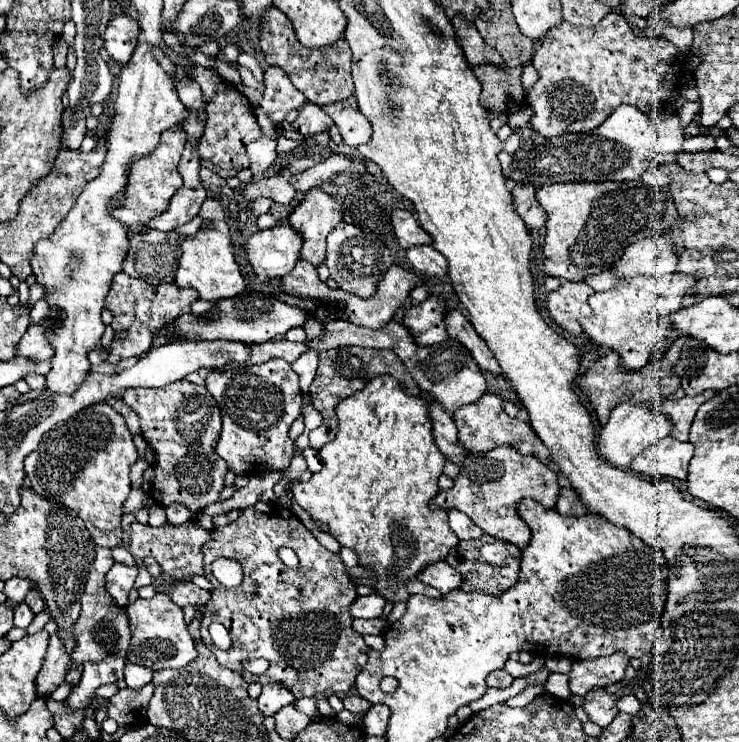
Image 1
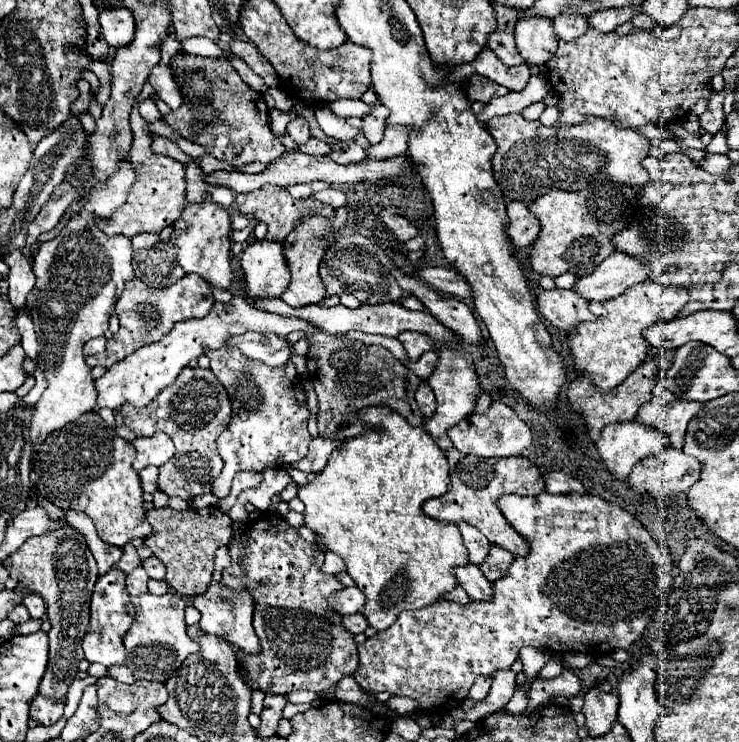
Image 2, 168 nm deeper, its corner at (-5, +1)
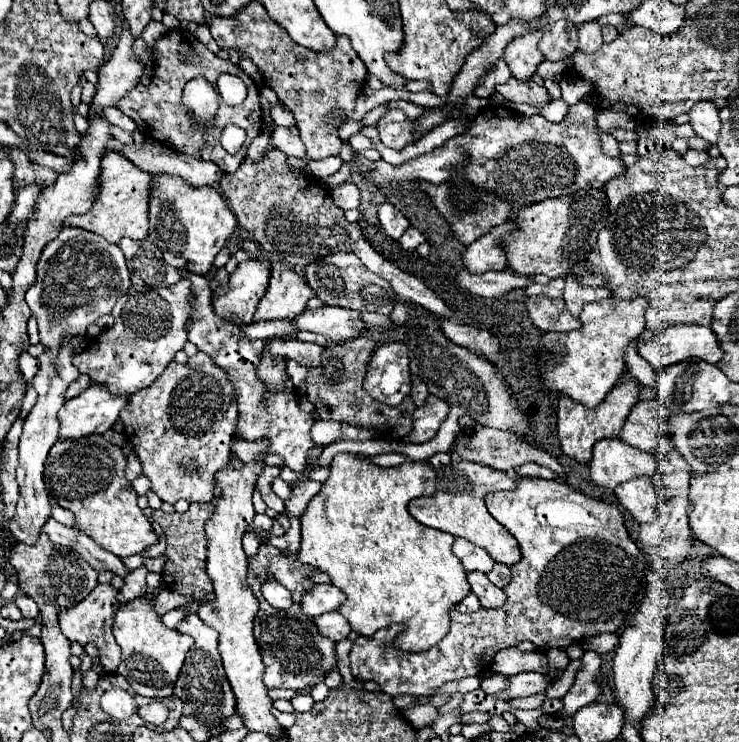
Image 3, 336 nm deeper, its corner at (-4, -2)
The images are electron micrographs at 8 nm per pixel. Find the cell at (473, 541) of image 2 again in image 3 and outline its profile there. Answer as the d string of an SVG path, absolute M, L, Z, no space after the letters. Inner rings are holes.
M457 538L455 540L453 552L461 560L461 564L463 564L463 568L467 572L477 570L477 572L485 572L487 574L495 564L493 558L483 548L479 548L477 544L473 544L473 542L465 540L465 538Z

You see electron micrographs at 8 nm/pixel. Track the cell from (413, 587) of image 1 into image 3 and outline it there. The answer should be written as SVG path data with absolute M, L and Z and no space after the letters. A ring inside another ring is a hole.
M469 592L457 606L455 606L459 612L475 612L475 610L479 610L481 608L481 604L479 604L479 600L477 600L477 596L473 594L473 592Z

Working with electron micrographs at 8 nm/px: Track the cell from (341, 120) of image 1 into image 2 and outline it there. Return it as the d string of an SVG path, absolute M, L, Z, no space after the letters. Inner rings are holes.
M384 105L376 107L372 115L364 117L364 127L362 127L362 129L364 129L366 139L368 139L372 145L382 139L384 129L386 129L386 119L388 119L388 107L384 107Z

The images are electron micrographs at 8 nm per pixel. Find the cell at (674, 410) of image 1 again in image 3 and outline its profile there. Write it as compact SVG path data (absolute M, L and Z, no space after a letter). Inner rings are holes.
M655 400L639 402L627 416L619 438L645 452L671 452L673 438L669 432L661 432L661 426L667 426L665 414L667 408Z

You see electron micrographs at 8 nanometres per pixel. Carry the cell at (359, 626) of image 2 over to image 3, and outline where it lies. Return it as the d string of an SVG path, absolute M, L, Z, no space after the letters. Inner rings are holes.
M329 612L323 616L313 618L319 632L323 632L323 636L331 636L335 642L347 638L351 634L351 624L347 620L343 620L343 616L339 612Z

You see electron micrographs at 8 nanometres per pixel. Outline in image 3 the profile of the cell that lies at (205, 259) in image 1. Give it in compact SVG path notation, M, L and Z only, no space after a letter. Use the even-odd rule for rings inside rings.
M155 176L151 188L149 224L151 242L155 236L155 244L159 248L165 248L173 256L183 256L187 260L185 268L189 272L205 276L207 272L211 272L215 256L233 234L237 220L215 188L187 188L185 184L179 184L179 180L171 180L169 176Z

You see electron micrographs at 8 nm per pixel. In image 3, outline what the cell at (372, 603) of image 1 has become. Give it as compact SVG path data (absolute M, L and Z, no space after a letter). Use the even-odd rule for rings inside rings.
M315 584L313 592L303 596L303 612L307 612L307 616L321 616L325 612L339 610L339 604L345 600L347 596L343 596L343 592L333 584Z

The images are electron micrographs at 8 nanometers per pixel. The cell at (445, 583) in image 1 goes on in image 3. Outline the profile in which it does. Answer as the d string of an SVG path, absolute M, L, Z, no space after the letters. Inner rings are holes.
M469 572L467 578L469 578L469 584L471 584L471 592L477 594L483 608L503 606L503 602L505 602L503 590L495 588L495 584L491 584L483 572Z

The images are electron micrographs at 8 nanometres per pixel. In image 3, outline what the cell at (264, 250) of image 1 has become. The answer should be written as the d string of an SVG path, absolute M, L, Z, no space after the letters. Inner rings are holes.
M249 260L241 262L231 274L229 286L213 294L213 308L221 318L239 316L243 322L253 322L257 306L267 292L271 262Z

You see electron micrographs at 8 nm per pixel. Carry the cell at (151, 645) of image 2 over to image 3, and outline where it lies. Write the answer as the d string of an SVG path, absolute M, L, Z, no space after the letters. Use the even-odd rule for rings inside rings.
M149 596L127 602L116 614L112 632L123 652L121 660L125 662L125 666L121 666L121 676L127 678L131 688L147 698L171 696L183 660L193 646L191 636L167 628L161 620L161 614L157 614L155 610L155 600Z

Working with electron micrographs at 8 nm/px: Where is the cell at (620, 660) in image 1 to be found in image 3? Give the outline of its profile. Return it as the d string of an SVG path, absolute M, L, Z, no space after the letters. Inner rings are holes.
M521 672L515 676L509 676L509 688L499 692L497 698L507 700L507 698L525 698L525 696L533 696L539 692L545 692L547 686L553 680L547 674L539 674L539 672Z

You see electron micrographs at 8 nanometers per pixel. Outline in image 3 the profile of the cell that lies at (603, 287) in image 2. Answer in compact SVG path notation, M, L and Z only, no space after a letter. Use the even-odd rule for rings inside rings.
M571 274L565 278L563 300L565 300L565 304L567 304L567 308L573 316L579 316L585 304L597 302L597 300L603 300L603 298L609 298L609 296L611 296L611 290L607 286L599 286L599 288L585 286Z

